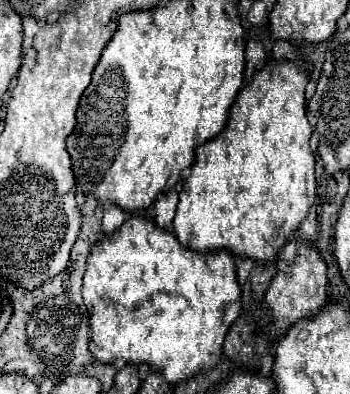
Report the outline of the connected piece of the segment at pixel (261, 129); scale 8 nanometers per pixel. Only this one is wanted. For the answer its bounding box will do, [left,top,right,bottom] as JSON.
[173,61,315,265]

